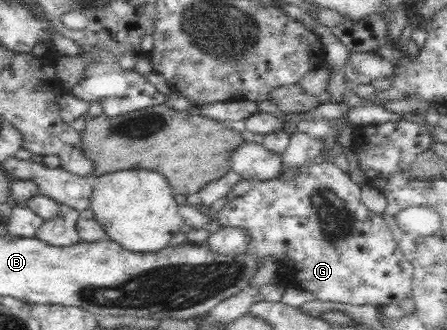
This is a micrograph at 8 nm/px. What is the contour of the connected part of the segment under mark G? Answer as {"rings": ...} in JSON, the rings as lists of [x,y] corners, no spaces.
{"rings":[[[325,161],[323,164],[309,163],[299,168],[295,178],[286,180],[282,178],[267,180],[267,181],[252,181],[252,188],[244,196],[238,197],[235,200],[229,200],[225,203],[225,206],[221,208],[216,214],[215,219],[220,228],[241,228],[247,231],[249,235],[249,244],[245,248],[245,252],[256,257],[260,261],[261,267],[263,262],[267,259],[279,264],[278,270],[280,287],[284,289],[295,288],[313,293],[319,300],[325,300],[329,302],[340,302],[343,304],[356,304],[357,306],[365,306],[365,304],[371,304],[377,308],[382,306],[398,303],[400,300],[408,298],[413,292],[413,273],[414,266],[405,258],[401,252],[392,232],[387,225],[387,222],[383,219],[382,214],[376,214],[368,210],[361,200],[360,186],[353,183],[350,180],[350,176],[347,176],[345,172],[341,172],[333,161]]]}

